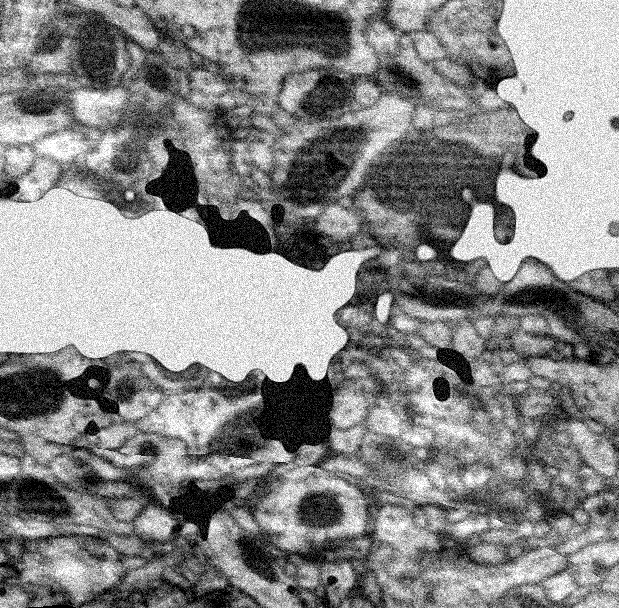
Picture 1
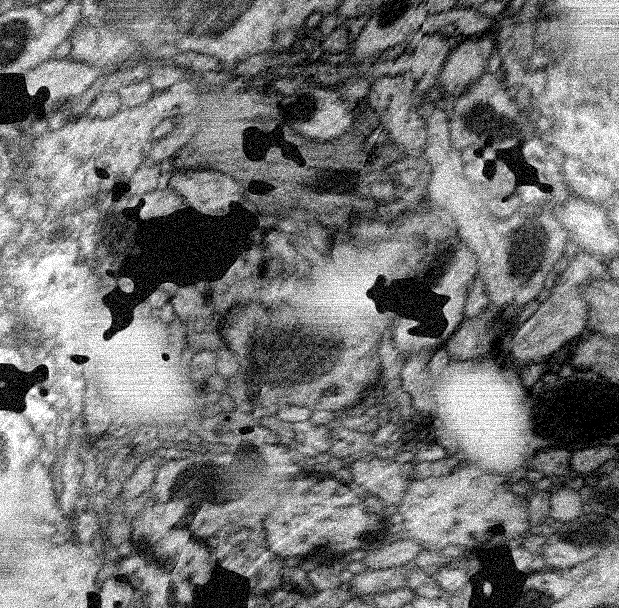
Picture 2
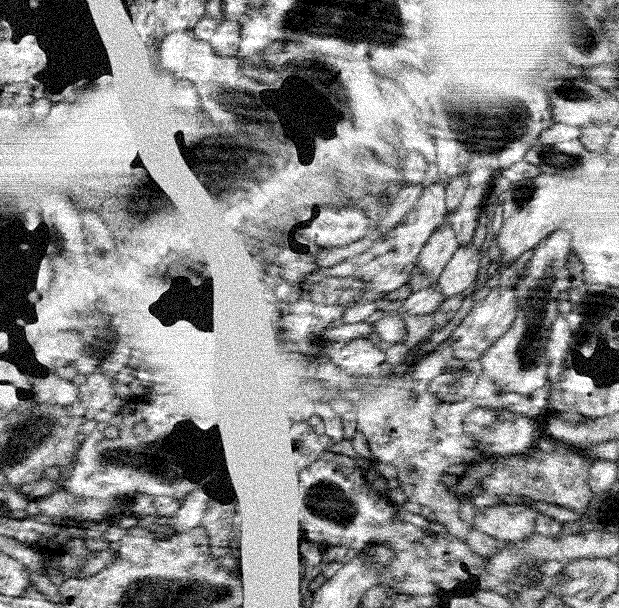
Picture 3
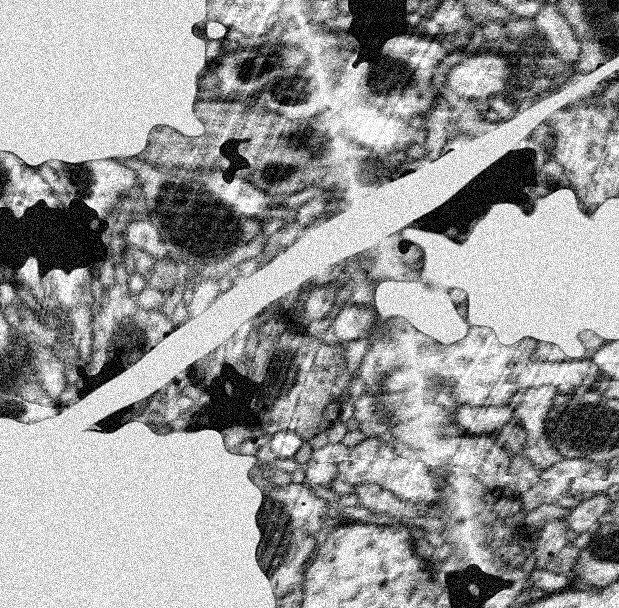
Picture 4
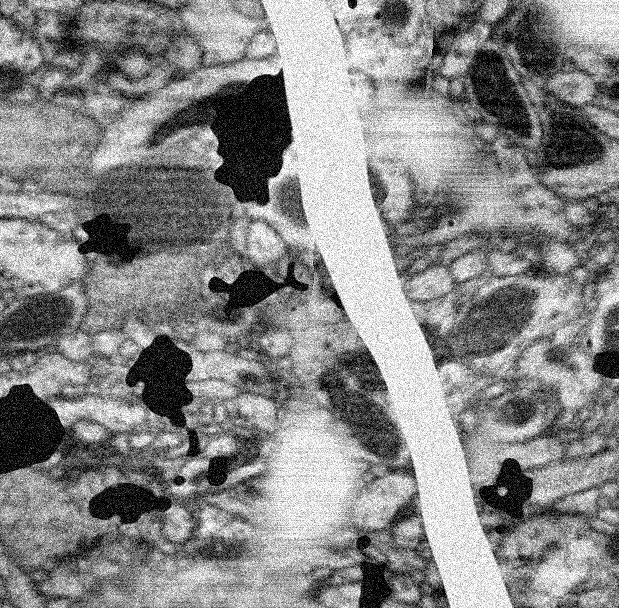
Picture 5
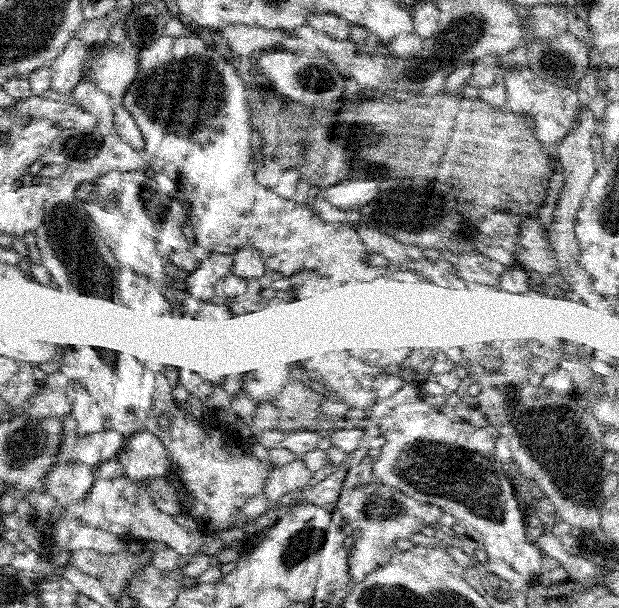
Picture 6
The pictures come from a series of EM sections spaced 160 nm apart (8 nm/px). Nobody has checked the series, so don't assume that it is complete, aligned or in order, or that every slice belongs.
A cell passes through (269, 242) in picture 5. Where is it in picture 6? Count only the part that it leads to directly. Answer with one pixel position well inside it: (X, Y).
(350, 194)

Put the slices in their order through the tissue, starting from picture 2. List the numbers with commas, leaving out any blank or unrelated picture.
2, 4, 6, 3, 1, 5

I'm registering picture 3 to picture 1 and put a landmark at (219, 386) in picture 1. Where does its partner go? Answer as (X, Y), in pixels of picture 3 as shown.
(434, 368)

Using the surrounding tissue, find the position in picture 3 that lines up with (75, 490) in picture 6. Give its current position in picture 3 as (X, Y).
(570, 461)

